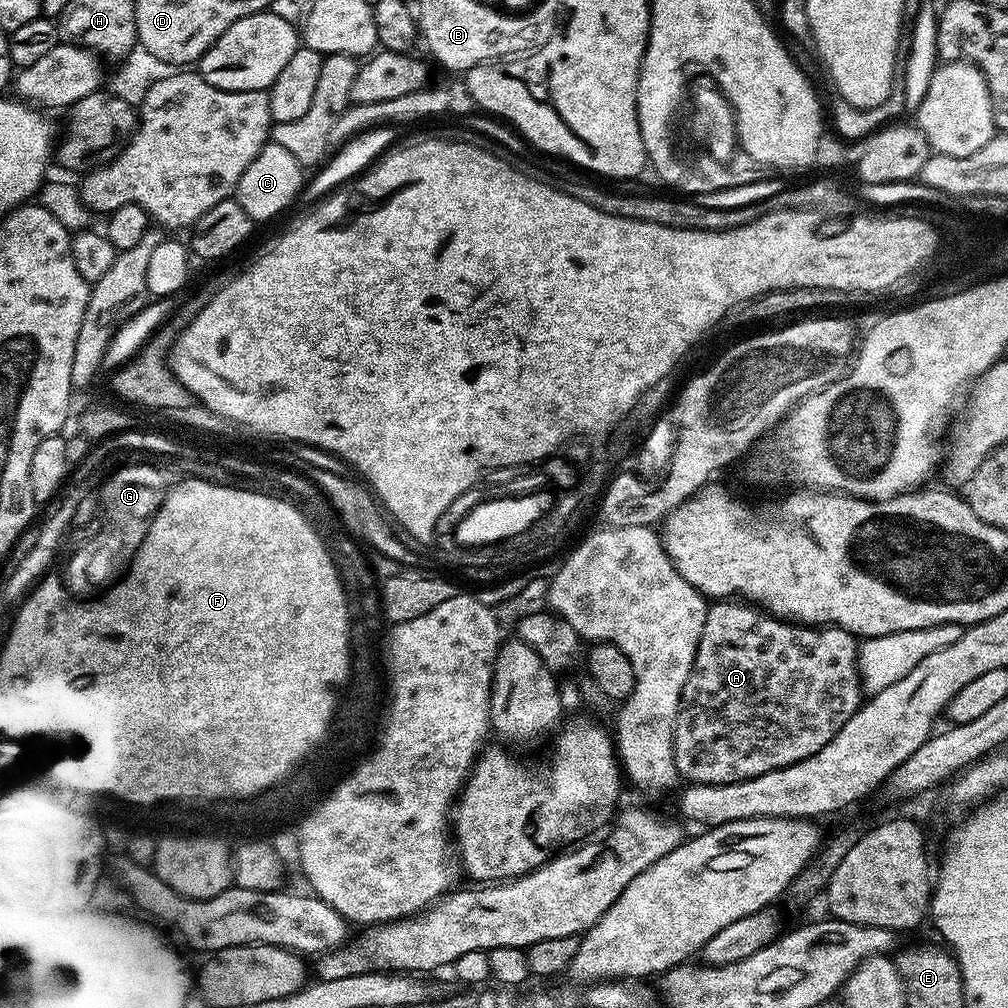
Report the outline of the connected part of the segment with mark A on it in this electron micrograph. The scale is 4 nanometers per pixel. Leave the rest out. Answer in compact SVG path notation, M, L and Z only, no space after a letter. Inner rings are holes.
M739 598L715 601L706 614L702 638L680 699L674 726L676 771L694 784L729 784L758 778L770 770L818 754L862 703L858 640L835 626L809 626L781 620Z

